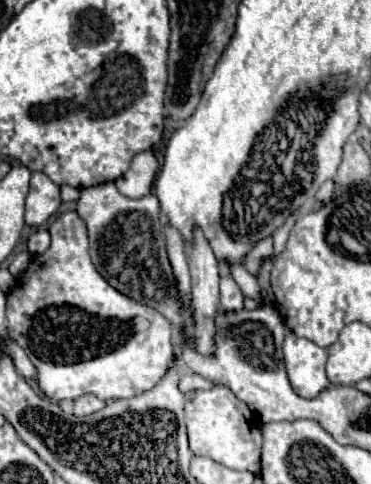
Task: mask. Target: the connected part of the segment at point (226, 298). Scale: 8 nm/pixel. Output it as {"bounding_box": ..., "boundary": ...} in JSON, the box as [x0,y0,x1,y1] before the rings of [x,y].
{"bounding_box":[220,274,244,312],"boundary":[[[230,274],[220,278],[220,310],[238,312],[244,308],[244,296]]]}

